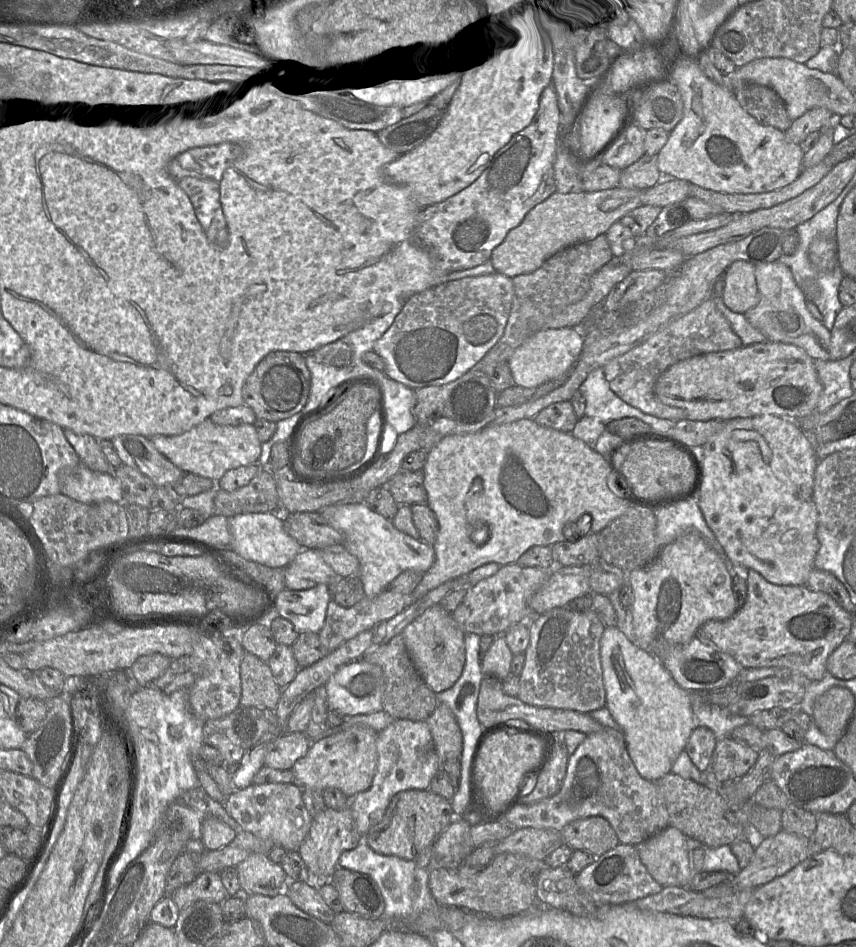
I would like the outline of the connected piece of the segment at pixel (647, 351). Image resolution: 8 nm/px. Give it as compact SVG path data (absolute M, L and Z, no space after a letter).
M713 296L658 330L641 345L609 361L603 371L610 389L625 403L657 418L680 421L686 419L685 411L663 404L655 395L654 388L658 377L680 361L702 354L739 349L742 346L741 339L717 308Z

